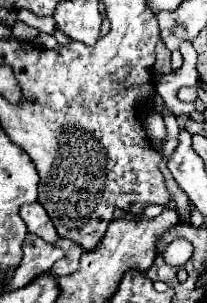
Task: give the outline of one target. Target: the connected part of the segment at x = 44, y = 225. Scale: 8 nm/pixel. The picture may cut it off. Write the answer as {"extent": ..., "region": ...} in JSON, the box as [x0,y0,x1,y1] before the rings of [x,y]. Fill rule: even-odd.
{"extent":[20,201,58,243],"region":[[[36,201],[30,205],[22,205],[20,207],[20,217],[24,219],[26,227],[30,233],[42,237],[48,243],[56,243],[58,241],[58,233],[54,229],[54,223],[50,221],[48,213],[44,211],[44,207]]]}

